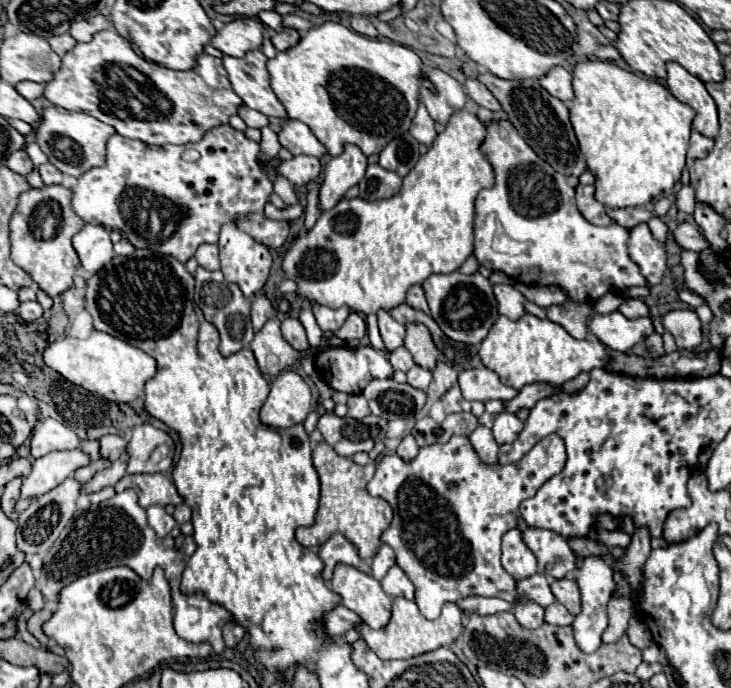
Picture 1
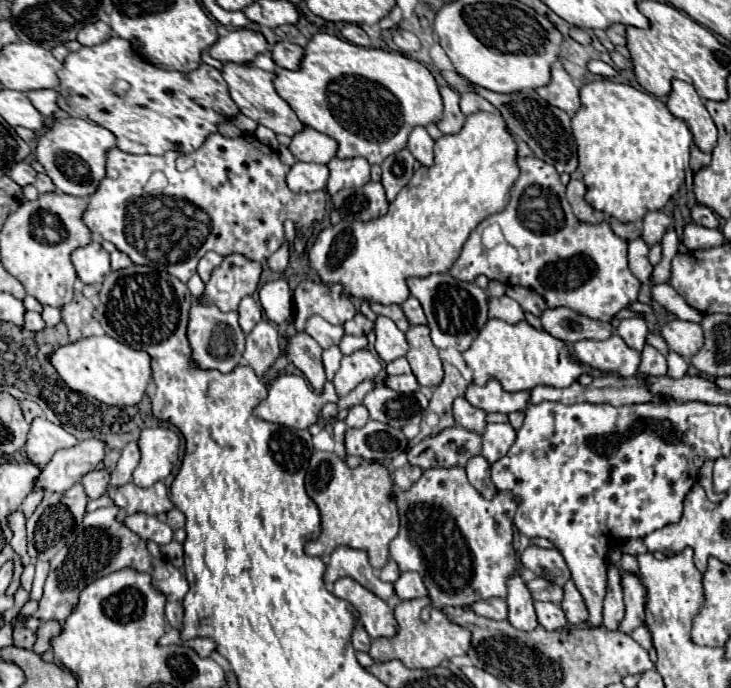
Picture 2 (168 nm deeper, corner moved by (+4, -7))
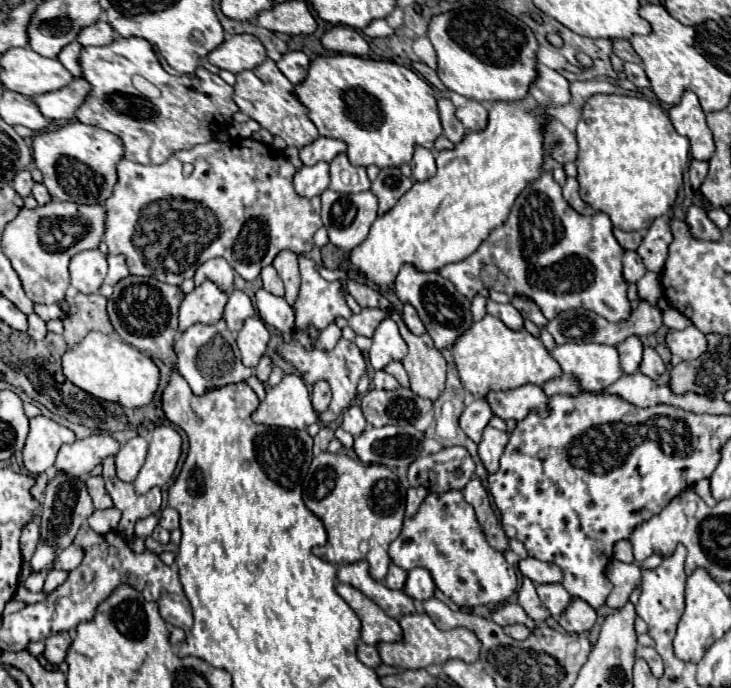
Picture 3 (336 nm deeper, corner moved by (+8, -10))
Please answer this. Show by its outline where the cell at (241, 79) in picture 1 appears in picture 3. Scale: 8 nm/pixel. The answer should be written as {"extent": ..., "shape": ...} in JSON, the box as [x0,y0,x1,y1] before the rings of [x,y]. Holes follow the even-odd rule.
{"extent":[234,58,320,148],"shape":[[[268,58],[260,66],[236,74],[234,102],[244,114],[248,114],[252,120],[256,120],[270,134],[280,136],[282,140],[286,140],[288,146],[302,148],[302,146],[314,142],[320,134],[318,134],[316,126],[308,120],[306,108],[292,96],[292,90],[294,90],[294,84],[276,68],[274,60]]]}

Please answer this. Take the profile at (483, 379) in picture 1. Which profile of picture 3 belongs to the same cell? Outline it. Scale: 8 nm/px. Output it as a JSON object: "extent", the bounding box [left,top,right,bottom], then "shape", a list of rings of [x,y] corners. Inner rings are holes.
{"extent":[486,384,546,420],"shape":[[[524,384],[514,390],[506,392],[494,392],[490,390],[486,396],[486,402],[492,406],[492,414],[502,420],[524,420],[530,410],[538,410],[540,414],[546,414],[546,394],[540,386]]]}

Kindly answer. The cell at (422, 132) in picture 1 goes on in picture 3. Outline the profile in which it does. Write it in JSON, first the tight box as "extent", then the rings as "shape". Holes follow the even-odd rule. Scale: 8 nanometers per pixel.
{"extent":[410,146,436,182],"shape":[[[416,146],[414,148],[414,158],[410,162],[412,166],[412,178],[422,182],[422,180],[428,180],[430,176],[436,174],[436,164],[434,164],[434,152],[424,148],[424,146]]]}

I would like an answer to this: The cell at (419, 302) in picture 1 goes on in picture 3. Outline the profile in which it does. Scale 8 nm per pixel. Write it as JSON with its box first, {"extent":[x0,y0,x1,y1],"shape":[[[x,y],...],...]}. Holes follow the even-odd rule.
{"extent":[402,304,426,334],"shape":[[[404,304],[404,308],[402,308],[402,318],[404,318],[404,322],[406,322],[406,326],[408,326],[408,330],[410,330],[412,334],[424,334],[424,332],[426,332],[426,330],[424,330],[424,324],[420,322],[420,318],[418,318],[418,314],[416,314],[416,310],[414,310],[414,306]]]}

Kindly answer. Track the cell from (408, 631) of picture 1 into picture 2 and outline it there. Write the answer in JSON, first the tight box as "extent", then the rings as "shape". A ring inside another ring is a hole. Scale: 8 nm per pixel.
{"extent":[370,597,472,669],"shape":[[[430,597],[410,599],[410,601],[402,601],[400,605],[396,605],[394,615],[400,625],[400,631],[398,631],[398,635],[394,635],[390,639],[374,639],[372,647],[370,647],[370,657],[374,661],[398,659],[408,669],[432,669],[444,661],[450,661],[452,657],[466,655],[470,649],[472,633],[468,629],[452,623],[440,609],[430,609],[428,621],[422,621],[420,613],[424,607],[430,607],[430,605],[432,605]]]}

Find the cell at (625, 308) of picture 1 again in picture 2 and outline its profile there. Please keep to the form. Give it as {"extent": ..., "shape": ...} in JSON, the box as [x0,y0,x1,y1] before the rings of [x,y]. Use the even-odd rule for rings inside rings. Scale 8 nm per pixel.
{"extent":[618,319,648,351],"shape":[[[622,319],[618,325],[618,335],[624,339],[624,343],[636,351],[642,351],[648,337],[648,327],[644,319]]]}

